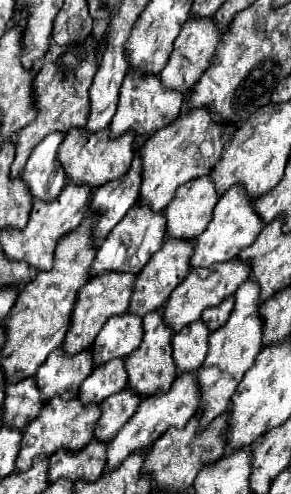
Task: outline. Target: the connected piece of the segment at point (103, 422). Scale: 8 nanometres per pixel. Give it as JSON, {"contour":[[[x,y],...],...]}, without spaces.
{"contour":[[[124,388],[120,394],[110,396],[110,400],[104,400],[100,404],[102,416],[96,422],[94,440],[98,442],[112,440],[118,434],[118,430],[132,418],[138,404],[140,404],[138,396],[130,396],[128,388]]]}

